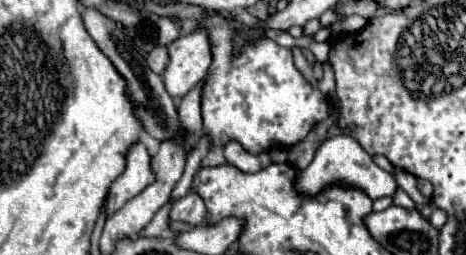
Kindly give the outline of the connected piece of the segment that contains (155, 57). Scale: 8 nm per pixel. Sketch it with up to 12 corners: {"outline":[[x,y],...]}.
{"outline":[[157,47],[147,55],[149,69],[163,75],[169,63],[167,47]]}

